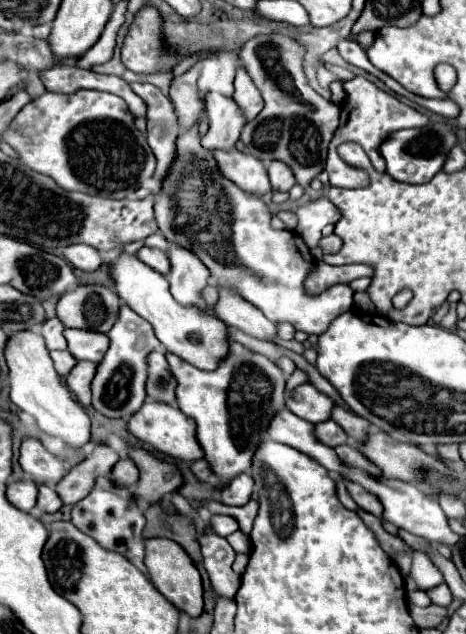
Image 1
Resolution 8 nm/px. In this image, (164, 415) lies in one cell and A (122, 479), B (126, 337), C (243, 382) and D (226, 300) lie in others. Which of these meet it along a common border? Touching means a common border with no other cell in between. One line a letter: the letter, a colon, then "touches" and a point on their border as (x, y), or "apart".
A: apart
B: touches (136, 410)
C: touches (194, 429)
D: apart

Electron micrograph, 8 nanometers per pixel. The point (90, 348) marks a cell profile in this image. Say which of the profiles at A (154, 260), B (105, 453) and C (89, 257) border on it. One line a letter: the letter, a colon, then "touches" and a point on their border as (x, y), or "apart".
A: apart
B: apart
C: apart

